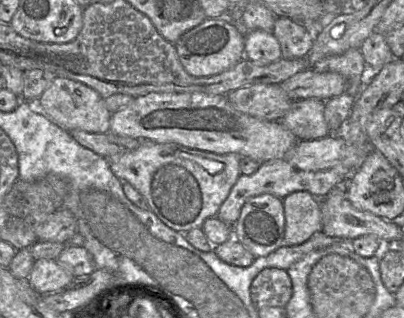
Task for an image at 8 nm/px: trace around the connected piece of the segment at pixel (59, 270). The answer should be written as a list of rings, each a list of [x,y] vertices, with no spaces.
[[[38,259],[34,261],[27,281],[37,292],[45,294],[63,289],[74,278],[72,272],[57,260]]]

